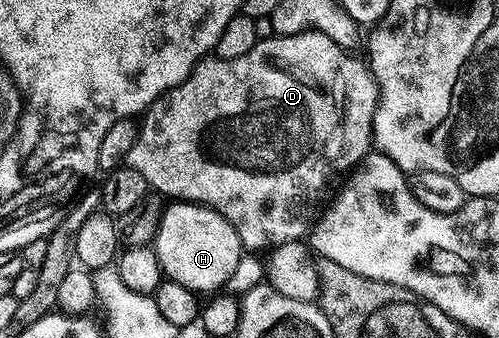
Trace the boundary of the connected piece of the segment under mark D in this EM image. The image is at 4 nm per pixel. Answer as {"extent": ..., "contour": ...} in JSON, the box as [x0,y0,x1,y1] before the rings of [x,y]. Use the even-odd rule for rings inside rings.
{"extent":[134,30,376,252],"contour":[[[307,30],[301,34],[282,34],[279,36],[273,36],[268,39],[257,40],[254,44],[254,48],[250,48],[250,52],[246,52],[246,56],[234,56],[234,60],[226,60],[225,58],[217,58],[215,56],[209,56],[207,58],[201,58],[200,63],[188,73],[186,80],[182,80],[178,83],[173,90],[168,90],[166,93],[161,94],[142,115],[142,121],[139,123],[140,131],[136,137],[136,149],[134,151],[134,165],[138,172],[142,172],[142,177],[146,179],[146,184],[153,191],[156,190],[160,194],[165,194],[168,200],[179,200],[182,202],[198,202],[201,206],[208,206],[212,210],[217,210],[221,216],[234,228],[234,232],[238,232],[240,237],[240,245],[245,251],[248,252],[261,252],[260,250],[267,251],[274,246],[281,246],[287,242],[301,241],[309,233],[310,227],[313,225],[314,219],[317,217],[318,209],[316,210],[316,201],[320,198],[320,193],[324,190],[324,185],[331,180],[335,174],[343,175],[345,172],[351,171],[354,167],[361,162],[361,160],[369,154],[373,149],[374,143],[372,140],[372,120],[374,118],[374,108],[376,107],[376,82],[372,79],[371,69],[363,61],[360,61],[352,55],[345,47],[339,46],[334,40],[330,40],[330,36],[326,36],[322,32],[317,30]],[[342,72],[356,72],[354,80],[348,80],[348,84],[344,82],[344,76]]]}

